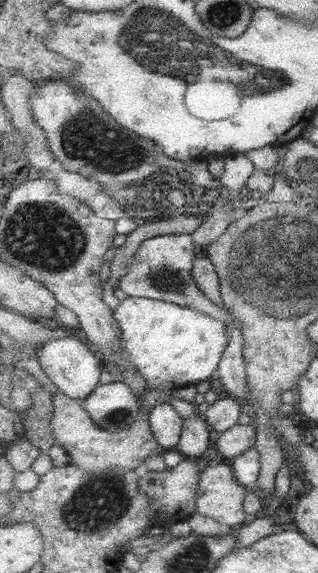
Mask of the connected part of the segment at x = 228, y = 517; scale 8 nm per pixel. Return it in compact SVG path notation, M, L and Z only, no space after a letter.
M223 464L206 467L201 474L197 511L236 529L237 524L245 523L249 517L245 509L247 493L232 467Z

